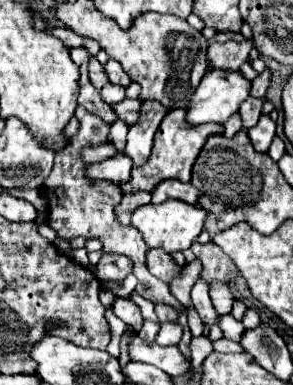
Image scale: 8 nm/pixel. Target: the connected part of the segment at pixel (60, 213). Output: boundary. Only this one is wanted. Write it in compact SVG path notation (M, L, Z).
M77 107L75 117L79 119L79 131L73 135L71 143L59 151L55 155L55 165L53 171L49 173L49 177L45 179L45 189L43 195L47 197L47 223L49 227L53 227L57 231L57 237L61 239L75 239L75 237L97 237L103 243L103 253L119 253L125 255L133 261L133 275L137 277L137 287L135 291L153 301L153 303L167 303L173 305L177 309L177 313L185 311L185 307L169 293L167 283L163 283L161 279L155 279L147 267L145 267L145 253L147 253L147 245L143 241L143 237L139 235L139 231L135 227L123 227L117 223L115 219L115 207L119 205L123 193L119 187L115 187L113 183L107 181L89 181L85 177L85 163L81 161L81 149L85 145L91 143L105 143L107 135L109 135L109 125L99 119L97 115L89 113L85 107Z

